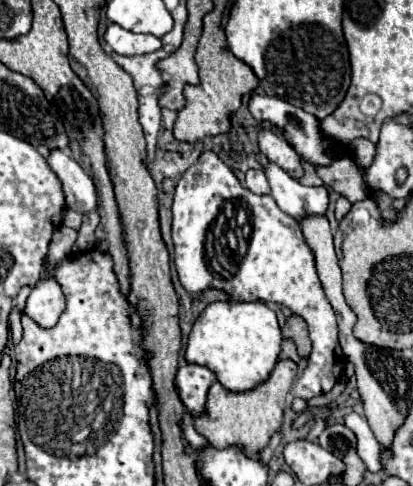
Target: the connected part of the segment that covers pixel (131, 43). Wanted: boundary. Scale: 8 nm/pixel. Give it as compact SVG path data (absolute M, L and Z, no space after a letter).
M108 19L109 25L104 35L105 43L120 55L142 55L142 53L152 53L162 47L160 39L154 35L136 35L132 31L124 31L120 25L112 23Z

